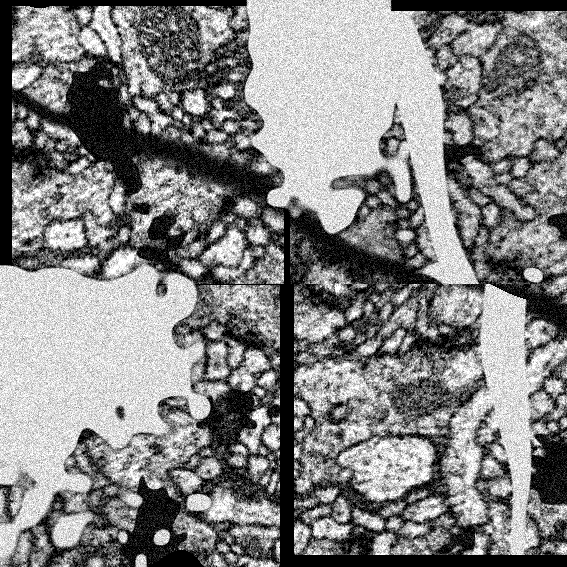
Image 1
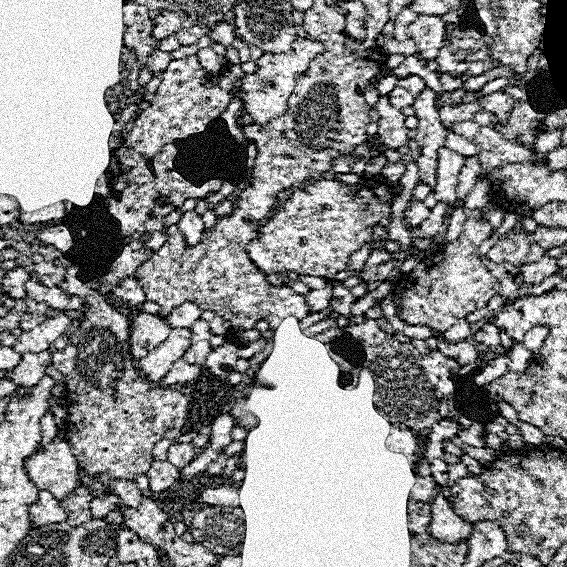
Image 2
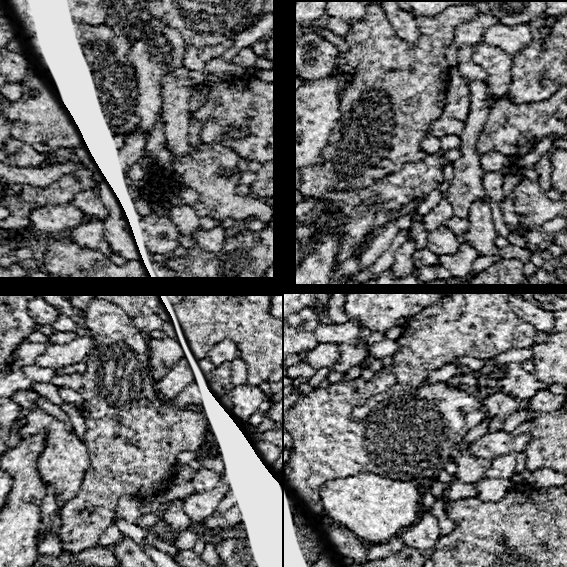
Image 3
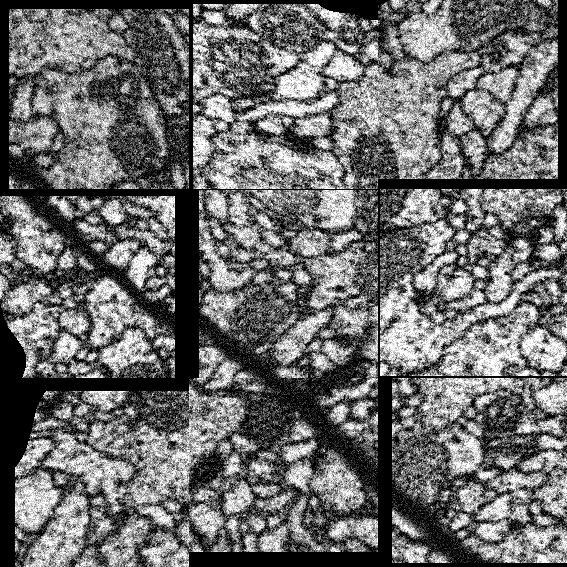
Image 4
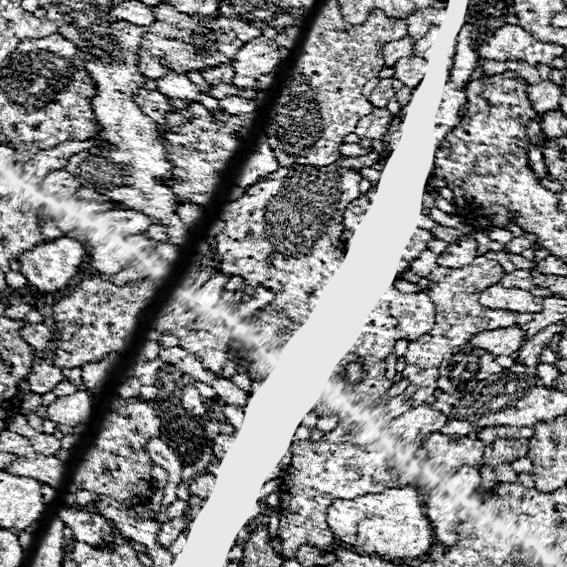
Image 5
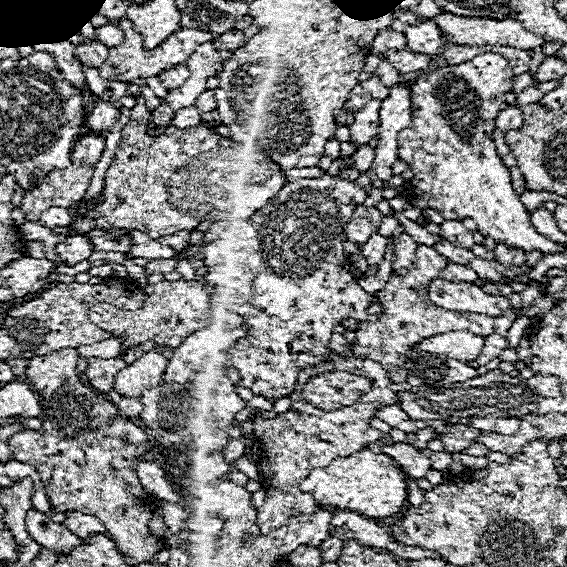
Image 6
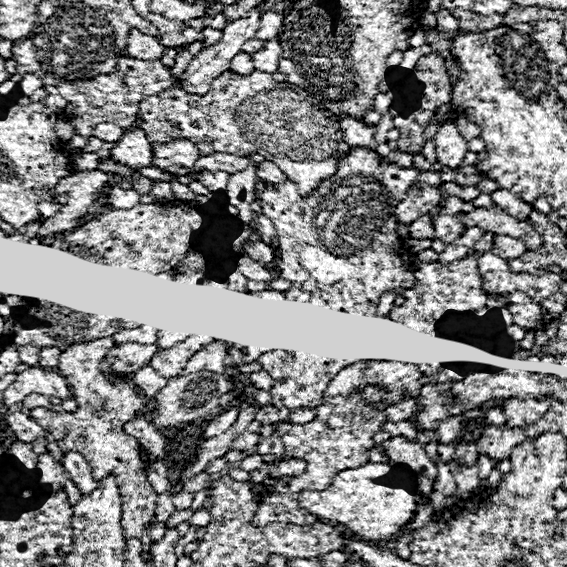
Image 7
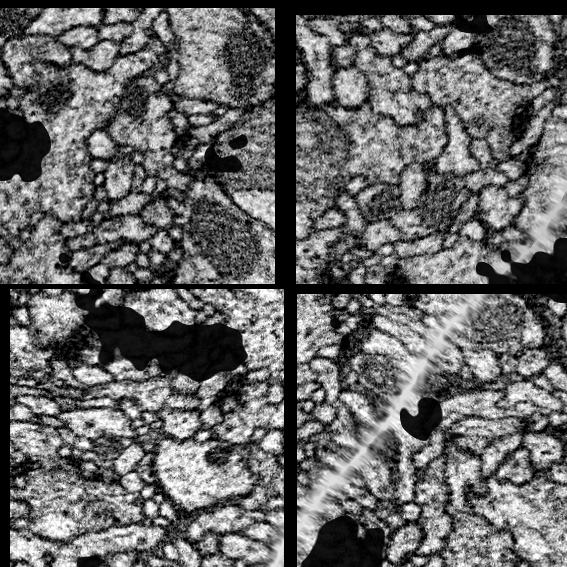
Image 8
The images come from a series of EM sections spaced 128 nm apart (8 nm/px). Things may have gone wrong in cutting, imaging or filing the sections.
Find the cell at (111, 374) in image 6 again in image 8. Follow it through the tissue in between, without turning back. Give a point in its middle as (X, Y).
(446, 355)

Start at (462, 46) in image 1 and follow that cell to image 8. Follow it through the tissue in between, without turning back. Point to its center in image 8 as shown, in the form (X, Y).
(84, 37)

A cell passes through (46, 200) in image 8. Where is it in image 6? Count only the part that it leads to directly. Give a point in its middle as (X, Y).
(449, 145)

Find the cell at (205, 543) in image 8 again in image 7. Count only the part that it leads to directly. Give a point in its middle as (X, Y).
(333, 562)

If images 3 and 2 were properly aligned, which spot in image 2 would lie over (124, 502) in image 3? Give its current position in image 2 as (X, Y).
(108, 480)

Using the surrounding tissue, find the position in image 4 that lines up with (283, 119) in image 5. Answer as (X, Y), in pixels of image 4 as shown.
(366, 178)

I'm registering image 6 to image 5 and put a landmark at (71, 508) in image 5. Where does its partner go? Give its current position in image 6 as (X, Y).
(60, 536)

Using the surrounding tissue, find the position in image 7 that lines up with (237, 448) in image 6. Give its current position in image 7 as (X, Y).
(249, 444)

